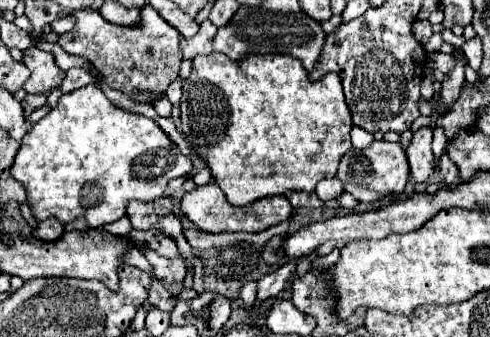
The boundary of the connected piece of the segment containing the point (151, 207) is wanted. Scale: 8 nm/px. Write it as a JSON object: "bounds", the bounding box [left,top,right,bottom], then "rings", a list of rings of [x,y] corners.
{"bounds":[127,200,194,267],"rings":[[[133,200],[127,206],[127,216],[135,230],[159,230],[167,236],[173,236],[180,253],[186,259],[186,266],[194,267],[192,248],[183,236],[181,223],[167,206],[163,206],[161,202]]]}

